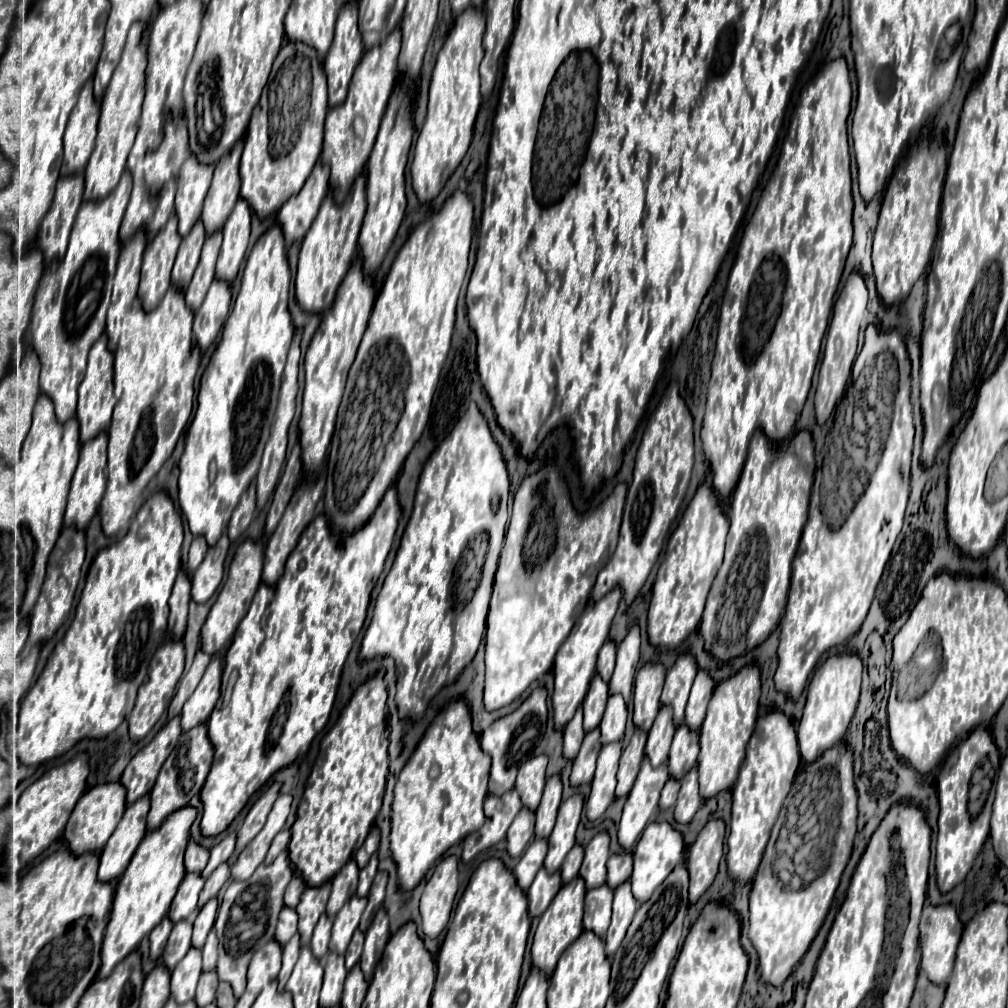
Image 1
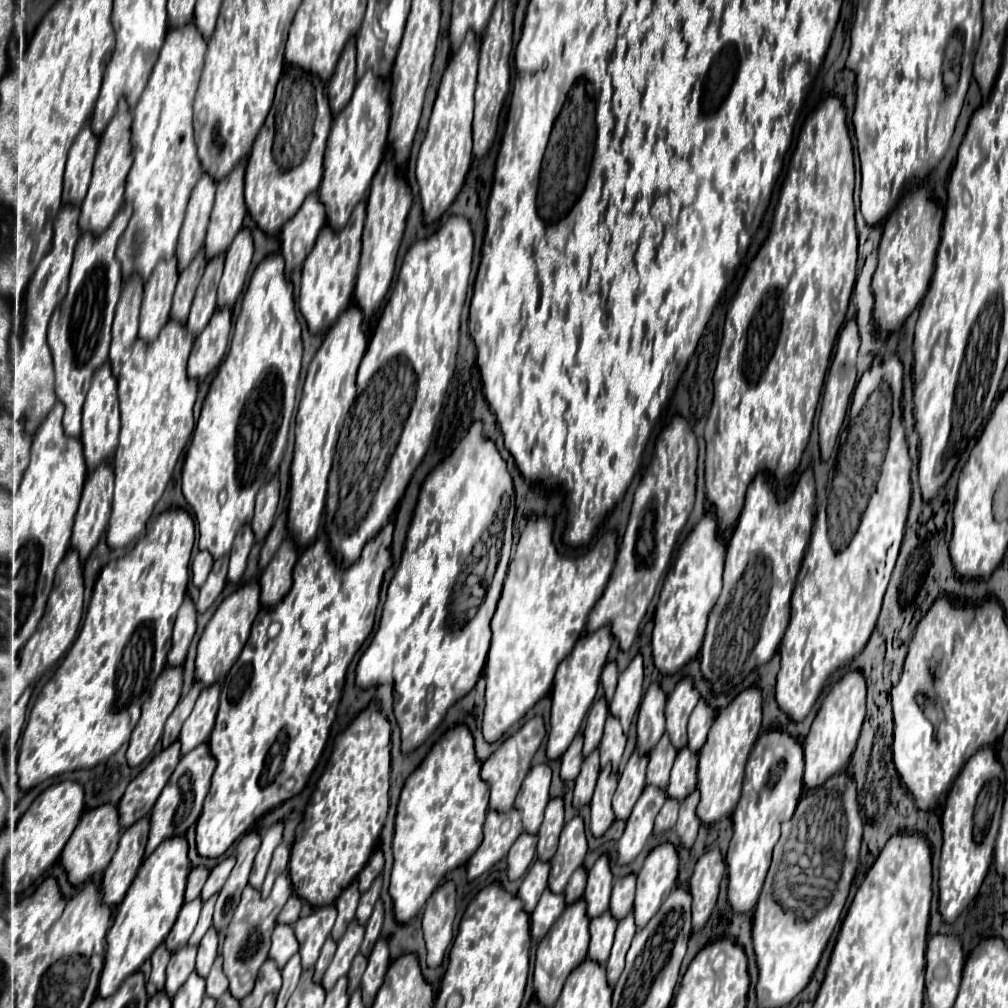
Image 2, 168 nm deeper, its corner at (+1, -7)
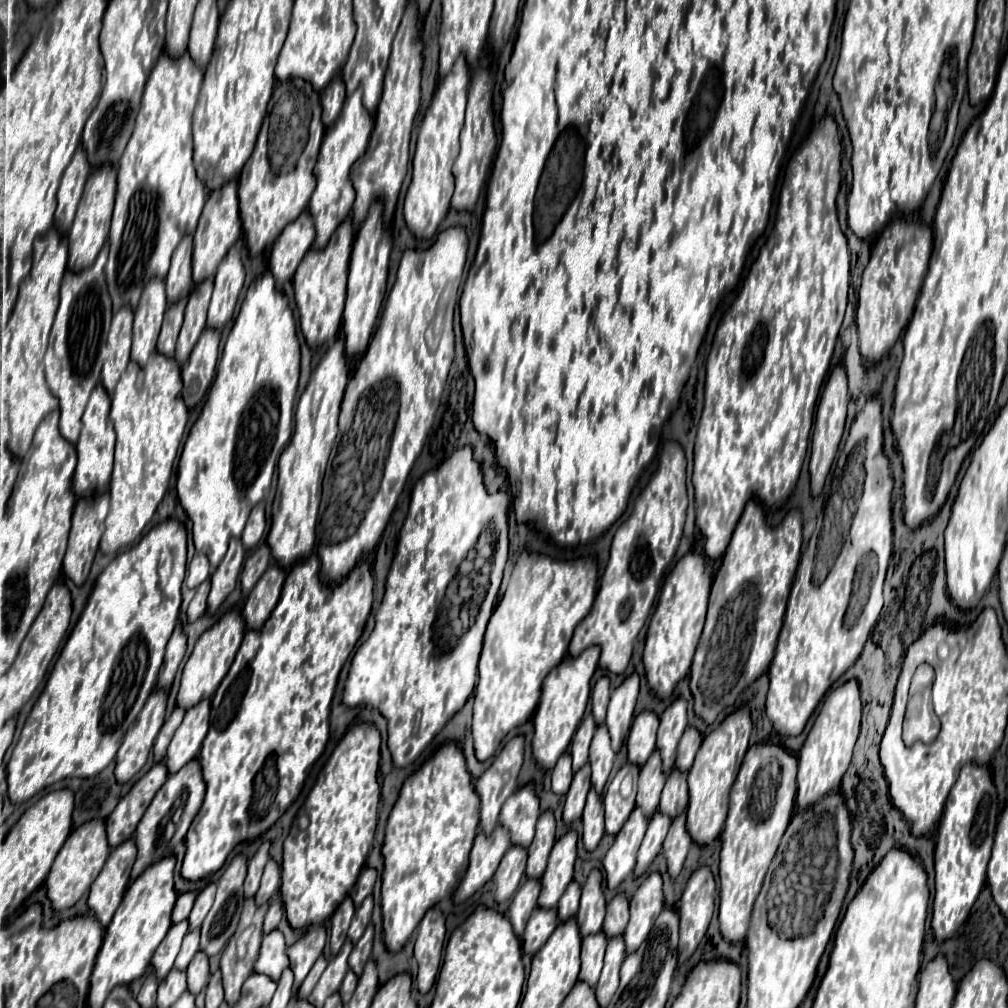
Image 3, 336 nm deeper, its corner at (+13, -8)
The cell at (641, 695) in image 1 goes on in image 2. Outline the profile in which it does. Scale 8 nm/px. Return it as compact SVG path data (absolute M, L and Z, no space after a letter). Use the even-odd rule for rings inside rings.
M651 683L637 713L637 749L643 753L649 753L665 731L665 701L667 695L663 689L657 683Z

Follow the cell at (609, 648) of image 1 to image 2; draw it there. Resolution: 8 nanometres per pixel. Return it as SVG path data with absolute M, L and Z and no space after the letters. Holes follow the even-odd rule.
M609 661L609 663L603 667L601 685L603 685L603 689L605 689L605 699L611 701L613 693L615 693L615 687L617 687L617 663L615 663L615 661Z

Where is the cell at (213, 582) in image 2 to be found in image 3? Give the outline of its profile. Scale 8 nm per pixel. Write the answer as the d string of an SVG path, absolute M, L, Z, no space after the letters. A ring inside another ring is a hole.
M205 580L197 588L197 592L195 592L195 596L193 596L191 604L189 604L189 610L187 610L189 622L195 622L197 618L201 618L205 614L205 610L207 610L207 594L209 594L209 580Z

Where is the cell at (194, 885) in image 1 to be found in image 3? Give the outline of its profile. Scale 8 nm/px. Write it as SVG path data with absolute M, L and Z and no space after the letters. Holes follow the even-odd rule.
M179 922L175 926L171 926L171 932L167 932L163 944L159 944L151 964L155 968L155 976L157 976L157 982L161 982L173 968L173 962L179 954L179 948L181 948L181 942L183 942L183 936L187 934L187 922Z

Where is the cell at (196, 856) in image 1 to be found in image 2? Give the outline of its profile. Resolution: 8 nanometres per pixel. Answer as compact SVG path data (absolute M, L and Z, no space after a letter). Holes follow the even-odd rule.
M199 865L199 867L193 867L193 869L191 869L191 873L189 873L189 877L187 877L185 901L191 901L191 899L199 897L201 887L203 887L203 883L207 881L207 875L209 875L209 871L207 871L203 865Z

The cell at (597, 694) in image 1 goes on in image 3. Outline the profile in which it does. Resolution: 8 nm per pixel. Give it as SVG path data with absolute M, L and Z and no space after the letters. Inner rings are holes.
M585 716L577 734L573 736L573 742L571 742L571 756L573 756L573 770L577 772L579 768L583 768L587 764L587 758L589 758L589 744L591 744L591 738L593 738L593 732L595 732L597 724L593 720L593 716Z

